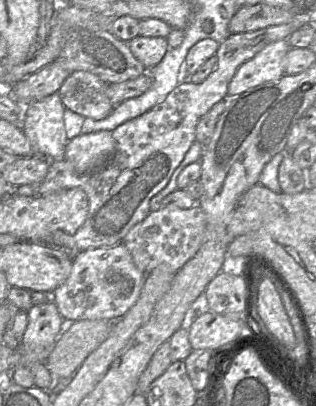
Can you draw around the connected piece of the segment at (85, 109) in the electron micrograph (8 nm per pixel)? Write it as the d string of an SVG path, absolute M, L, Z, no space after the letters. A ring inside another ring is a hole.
M75 71L63 82L58 90L66 109L84 118L101 120L106 118L115 106L107 96L108 84L88 71Z

